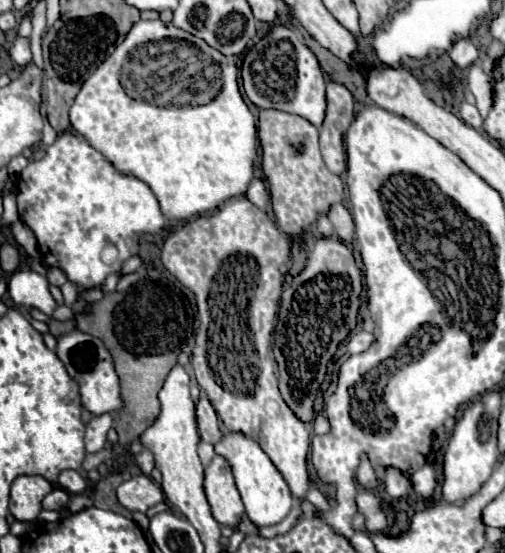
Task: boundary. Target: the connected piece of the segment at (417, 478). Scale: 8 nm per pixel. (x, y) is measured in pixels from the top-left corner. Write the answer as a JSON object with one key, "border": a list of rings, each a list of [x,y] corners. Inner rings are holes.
{"border":[[[426,463],[418,473],[414,473],[410,477],[410,483],[412,483],[412,489],[416,495],[420,497],[430,497],[436,489],[436,479],[434,479],[434,469],[430,463]]]}

